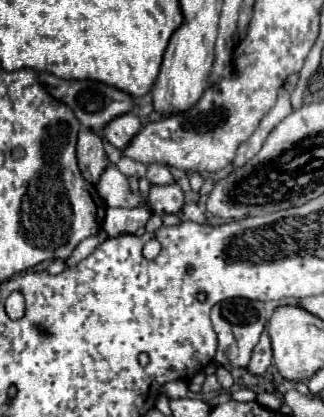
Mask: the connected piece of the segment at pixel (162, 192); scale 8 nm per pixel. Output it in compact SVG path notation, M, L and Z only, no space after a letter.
M168 184L168 186L152 186L150 194L150 208L158 214L178 214L184 206L184 192L178 184Z

